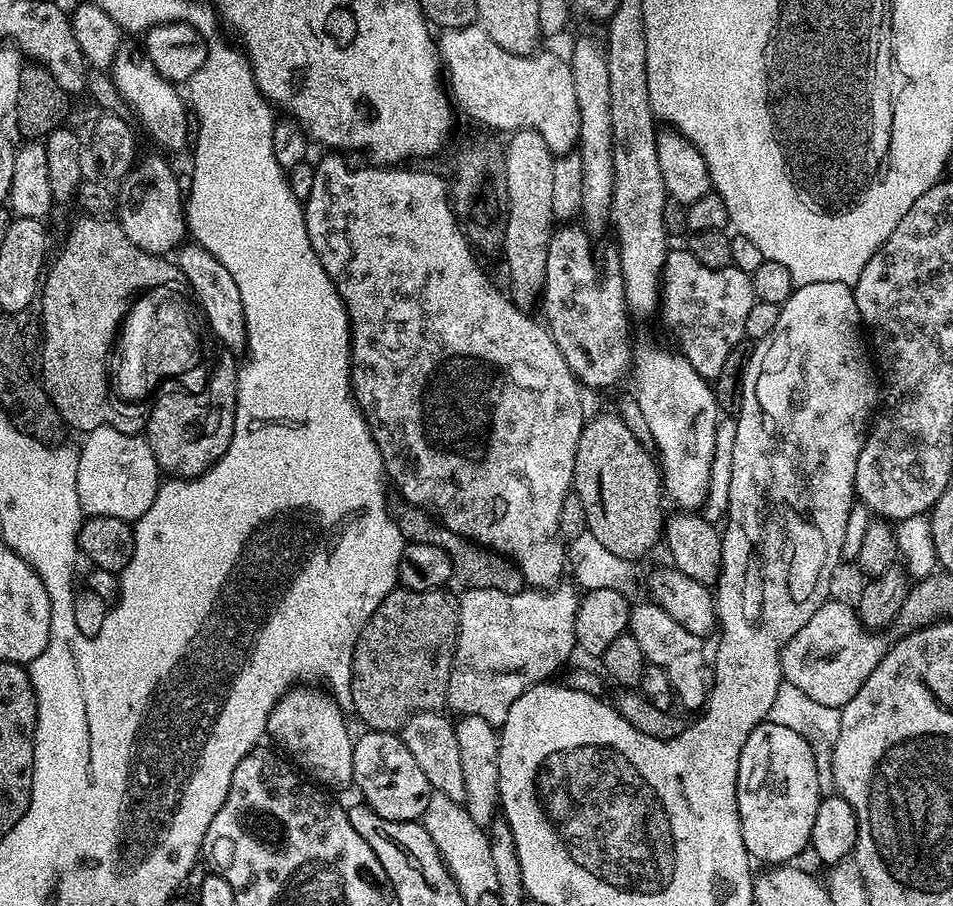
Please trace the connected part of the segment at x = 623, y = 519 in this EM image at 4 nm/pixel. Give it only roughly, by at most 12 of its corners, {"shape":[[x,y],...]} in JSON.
{"shape":[[620,416],[587,421],[572,487],[587,532],[639,561],[662,540],[662,473]]}

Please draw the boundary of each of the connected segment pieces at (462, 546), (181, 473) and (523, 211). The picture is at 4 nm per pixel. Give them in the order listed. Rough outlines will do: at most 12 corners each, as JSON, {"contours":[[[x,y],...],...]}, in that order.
{"contours":[[[405,507],[405,541],[448,552],[468,588],[519,592],[506,556],[450,531],[430,512]],[[238,360],[201,392],[161,391],[146,439],[161,473],[201,476],[230,446]],[[542,134],[507,137],[507,291],[537,307],[558,208]]]}

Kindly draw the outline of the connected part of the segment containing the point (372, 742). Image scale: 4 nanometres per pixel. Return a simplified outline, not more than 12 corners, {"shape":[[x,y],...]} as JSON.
{"shape":[[399,735],[355,737],[352,784],[387,820],[419,821],[433,790]]}

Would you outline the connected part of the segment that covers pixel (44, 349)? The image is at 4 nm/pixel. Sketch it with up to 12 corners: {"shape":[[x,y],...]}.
{"shape":[[84,214],[39,285],[38,376],[69,429],[123,416],[109,359],[175,259]]}

